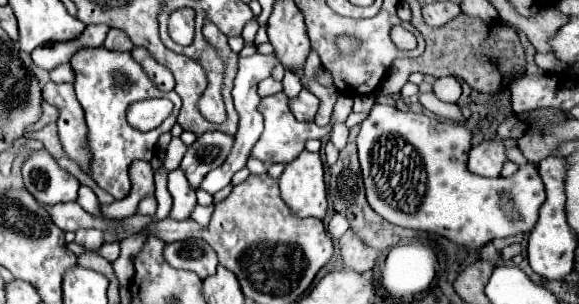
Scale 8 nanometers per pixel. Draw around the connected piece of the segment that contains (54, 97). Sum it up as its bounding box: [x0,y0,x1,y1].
[43,83,91,173]

